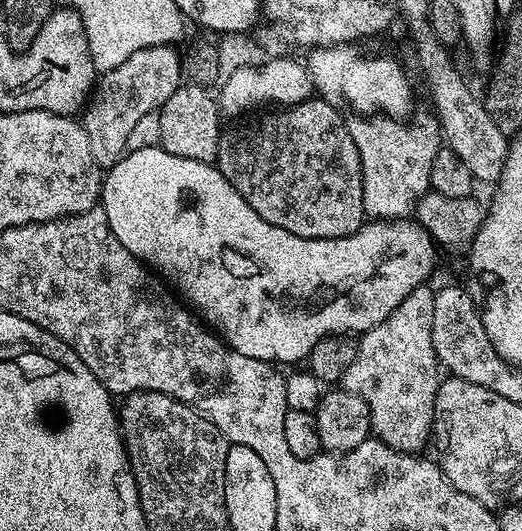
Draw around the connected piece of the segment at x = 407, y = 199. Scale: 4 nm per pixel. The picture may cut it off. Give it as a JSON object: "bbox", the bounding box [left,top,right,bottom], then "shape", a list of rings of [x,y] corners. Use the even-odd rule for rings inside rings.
{"bbox":[347,115,442,221],"shape":[[[372,115],[367,119],[354,119],[347,122],[350,135],[354,139],[354,147],[358,147],[360,166],[362,167],[362,203],[365,214],[369,218],[381,221],[398,221],[408,219],[416,212],[416,205],[421,197],[429,192],[430,167],[434,167],[434,159],[442,148],[442,134],[435,124],[404,125],[403,120],[387,115]]]}

